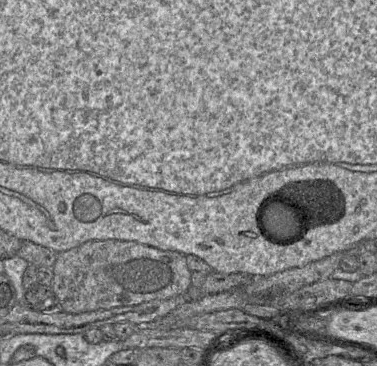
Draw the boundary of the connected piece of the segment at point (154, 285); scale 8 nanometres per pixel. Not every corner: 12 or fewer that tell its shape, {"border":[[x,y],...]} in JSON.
{"border":[[126,240],[57,253],[67,313],[187,295],[185,255]]}

